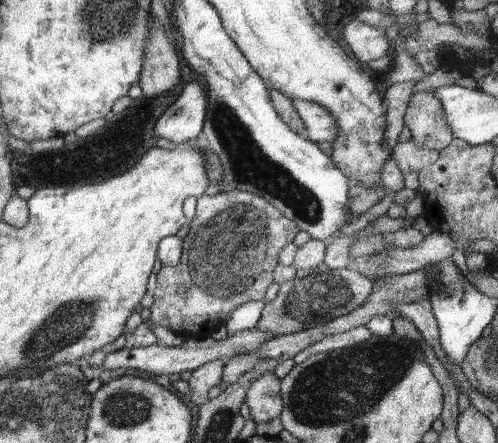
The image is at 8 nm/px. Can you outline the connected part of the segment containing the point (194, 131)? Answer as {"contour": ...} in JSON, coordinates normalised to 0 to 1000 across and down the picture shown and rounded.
{"contour":[[[390,178],[369,194],[357,223],[321,260],[307,302],[355,327],[384,323],[406,305],[414,255],[418,223],[412,196]]]}

